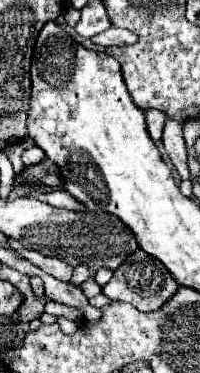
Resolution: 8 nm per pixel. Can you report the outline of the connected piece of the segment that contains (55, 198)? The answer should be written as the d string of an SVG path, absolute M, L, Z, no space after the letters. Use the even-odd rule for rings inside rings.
M58 189L58 191L48 191L48 193L40 193L40 191L30 191L28 197L40 199L44 203L50 203L52 207L62 207L62 209L70 209L70 211L84 211L86 207L80 205L68 191Z

